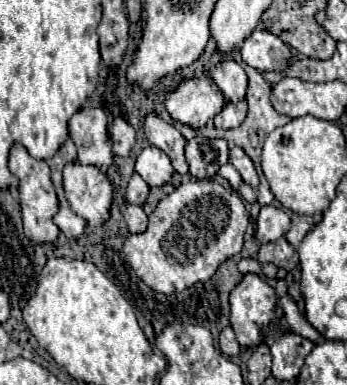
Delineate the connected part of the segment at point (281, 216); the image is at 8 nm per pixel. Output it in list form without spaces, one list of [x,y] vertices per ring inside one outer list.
[[[261,207],[261,213],[255,221],[255,239],[259,243],[271,243],[283,237],[289,229],[289,215],[279,207]]]

